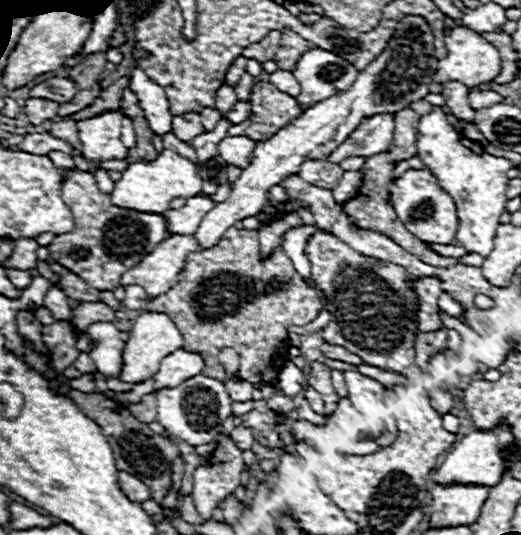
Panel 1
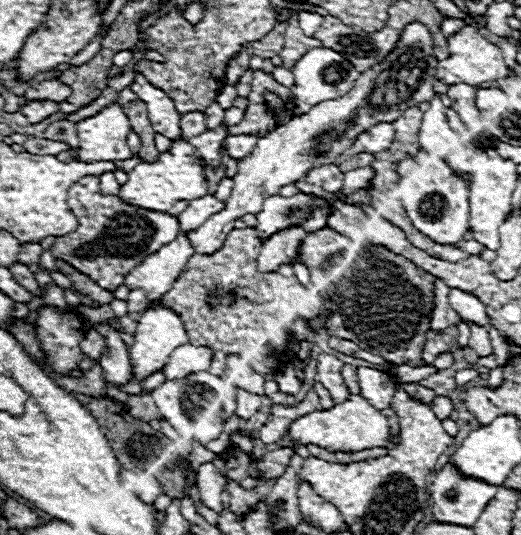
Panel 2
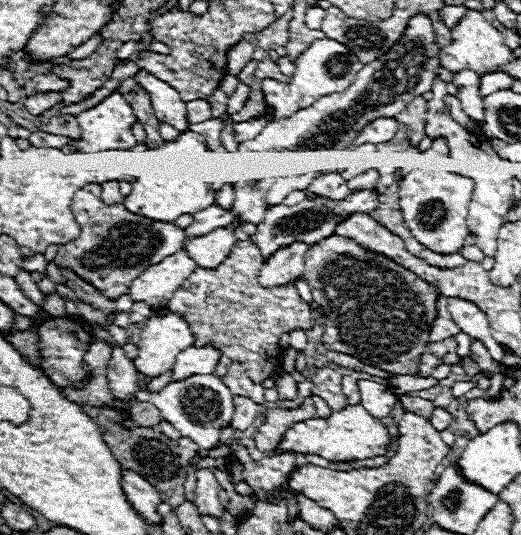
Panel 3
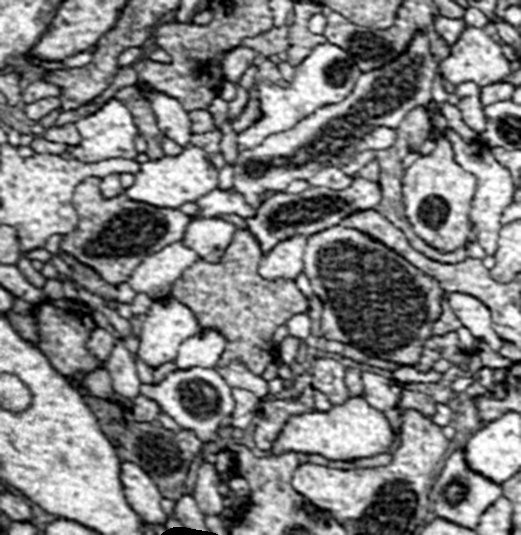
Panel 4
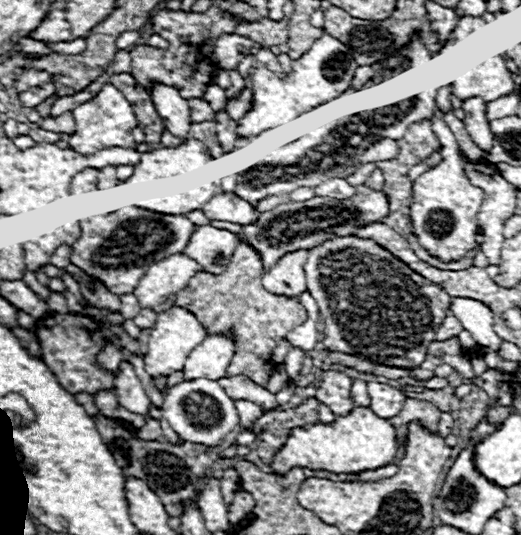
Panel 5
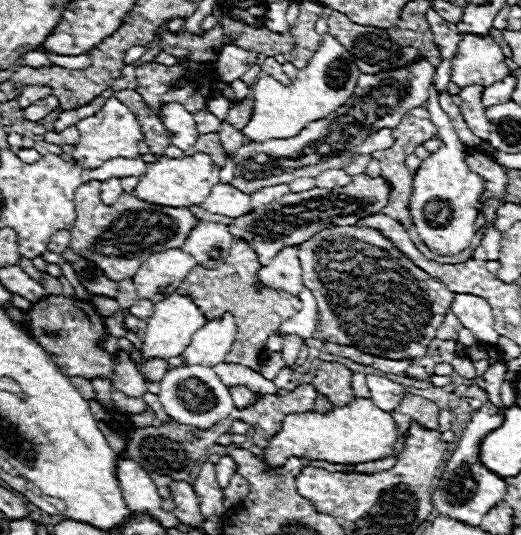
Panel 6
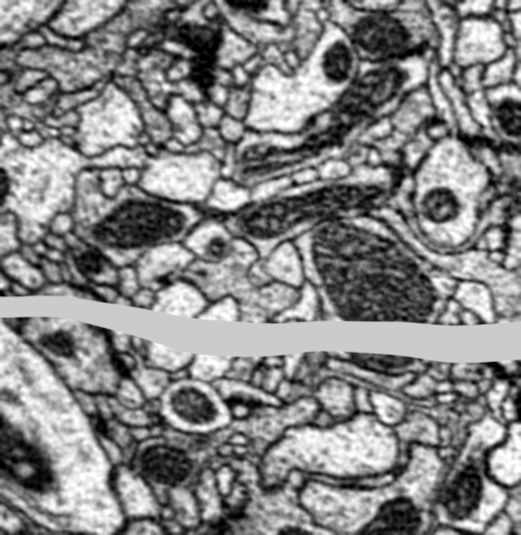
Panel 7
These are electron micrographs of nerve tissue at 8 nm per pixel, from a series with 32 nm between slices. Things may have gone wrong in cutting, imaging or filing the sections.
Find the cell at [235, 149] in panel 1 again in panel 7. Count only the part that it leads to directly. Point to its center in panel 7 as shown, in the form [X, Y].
[279, 102]

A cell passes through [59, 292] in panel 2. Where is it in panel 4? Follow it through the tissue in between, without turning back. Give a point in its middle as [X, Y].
[53, 290]

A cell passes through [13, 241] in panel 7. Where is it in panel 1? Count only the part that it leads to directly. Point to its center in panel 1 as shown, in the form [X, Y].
[2, 249]

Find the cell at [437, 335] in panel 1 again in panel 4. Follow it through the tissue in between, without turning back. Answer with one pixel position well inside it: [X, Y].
[436, 347]

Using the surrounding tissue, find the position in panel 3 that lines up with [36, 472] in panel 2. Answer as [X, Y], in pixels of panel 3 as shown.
[39, 478]

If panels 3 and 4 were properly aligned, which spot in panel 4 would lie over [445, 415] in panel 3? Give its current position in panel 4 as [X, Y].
[445, 408]

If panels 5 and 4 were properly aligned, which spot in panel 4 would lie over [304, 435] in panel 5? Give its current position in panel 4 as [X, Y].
[300, 422]

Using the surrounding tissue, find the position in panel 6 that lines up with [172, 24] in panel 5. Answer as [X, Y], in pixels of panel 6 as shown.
[177, 40]

